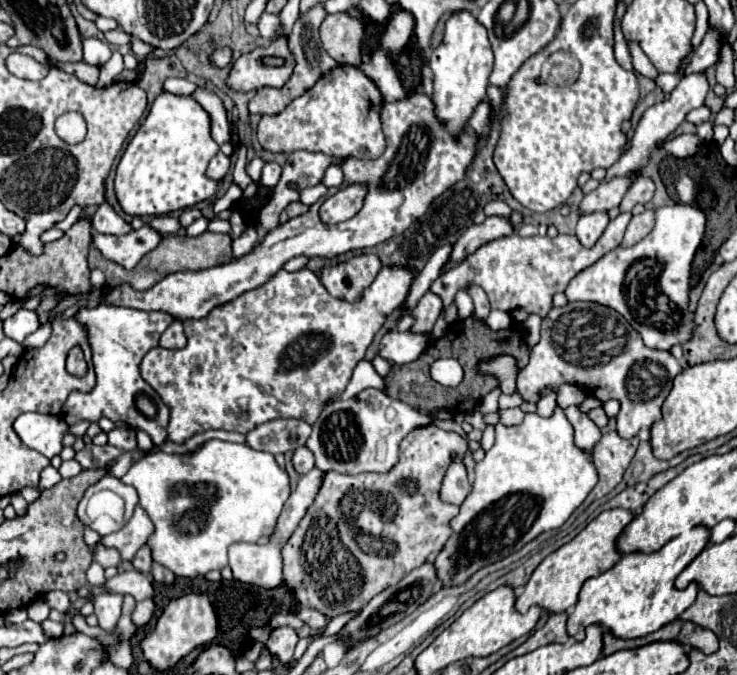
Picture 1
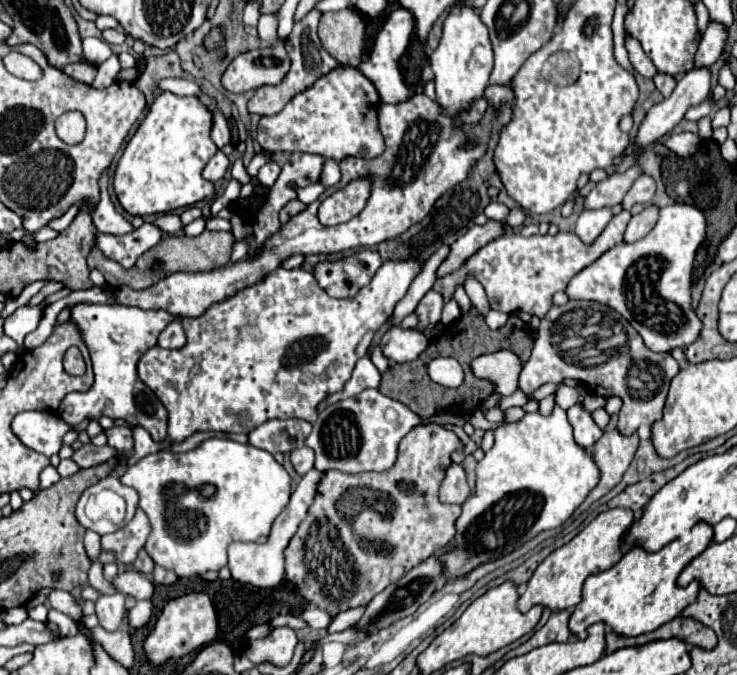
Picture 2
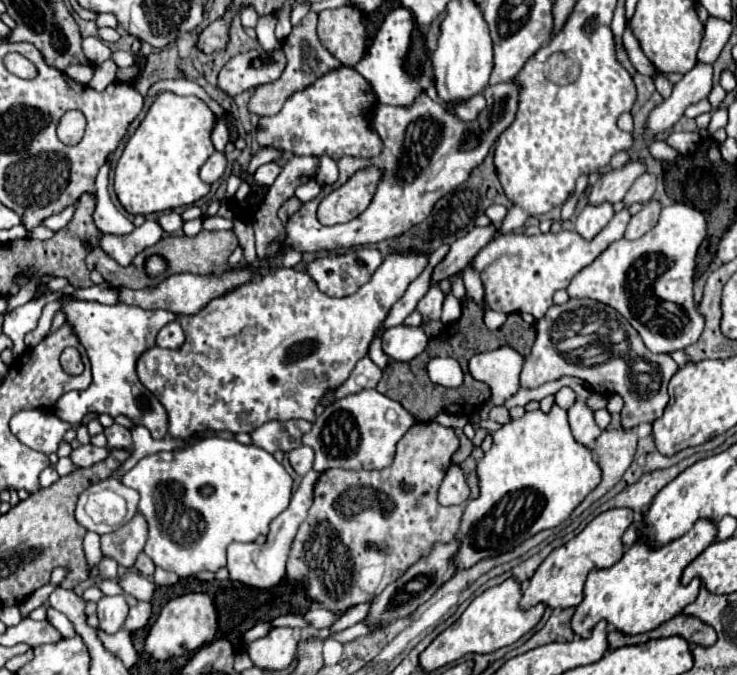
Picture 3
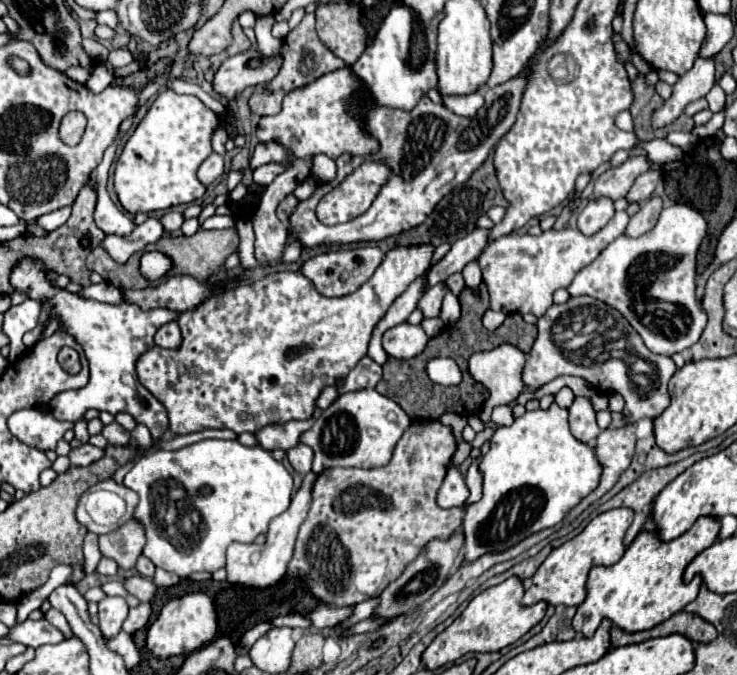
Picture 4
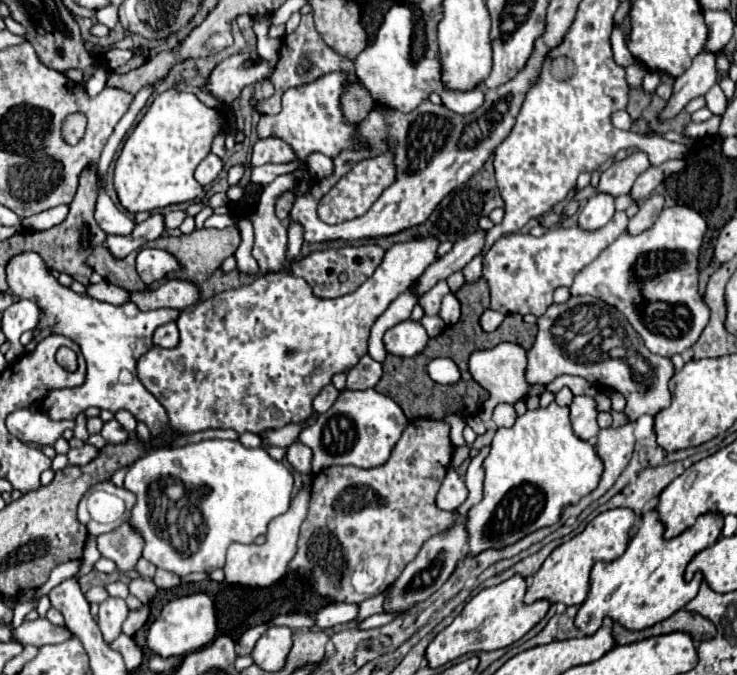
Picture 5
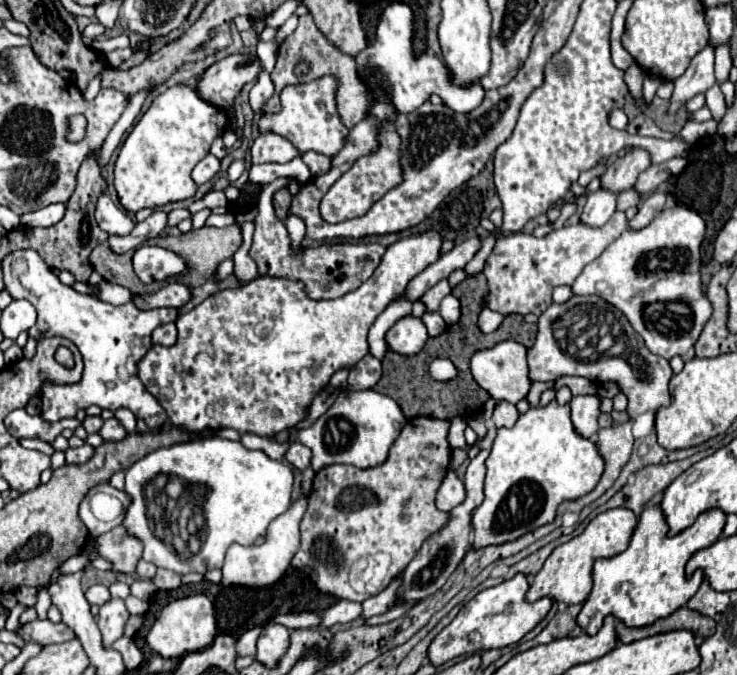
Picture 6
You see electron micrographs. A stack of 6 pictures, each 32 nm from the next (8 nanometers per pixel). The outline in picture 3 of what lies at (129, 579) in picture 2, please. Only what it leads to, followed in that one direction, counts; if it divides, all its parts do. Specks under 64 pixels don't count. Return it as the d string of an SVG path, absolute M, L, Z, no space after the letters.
M130 572L122 578L118 578L118 584L124 588L126 594L132 594L136 600L150 600L154 590L156 590L156 586L150 578L140 576L136 572Z

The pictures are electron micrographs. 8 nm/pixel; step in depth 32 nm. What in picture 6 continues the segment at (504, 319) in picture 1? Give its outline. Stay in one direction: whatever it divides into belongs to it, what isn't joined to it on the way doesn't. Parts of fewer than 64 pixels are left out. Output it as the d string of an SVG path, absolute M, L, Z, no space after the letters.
M482 308L482 312L480 312L480 316L478 316L478 328L482 330L482 332L494 332L498 326L500 326L500 322L502 322L502 314L500 312L494 312L494 310L490 310L490 308Z

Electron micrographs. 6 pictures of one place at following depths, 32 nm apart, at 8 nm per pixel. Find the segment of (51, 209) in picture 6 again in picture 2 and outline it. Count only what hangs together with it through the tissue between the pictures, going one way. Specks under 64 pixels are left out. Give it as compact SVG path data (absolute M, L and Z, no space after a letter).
M70 206L62 216L58 216L58 218L52 218L50 222L48 222L48 226L52 228L52 230L56 230L56 232L60 232L60 230L66 230L68 226L70 226L70 222L74 220L74 216L76 216L76 212L78 212L78 206Z

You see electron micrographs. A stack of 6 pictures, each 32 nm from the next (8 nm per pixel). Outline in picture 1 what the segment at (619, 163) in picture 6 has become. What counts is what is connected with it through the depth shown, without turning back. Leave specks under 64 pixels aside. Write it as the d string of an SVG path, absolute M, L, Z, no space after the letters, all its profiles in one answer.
M616 176L616 180L608 180L608 182L600 182L600 186L586 194L582 204L580 204L580 212L598 212L598 210L610 210L614 206L620 204L624 192L630 188L632 180L628 180L628 176Z

